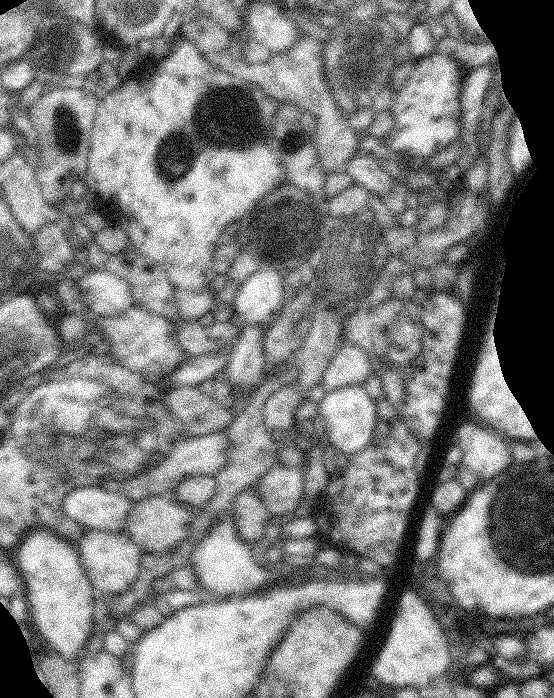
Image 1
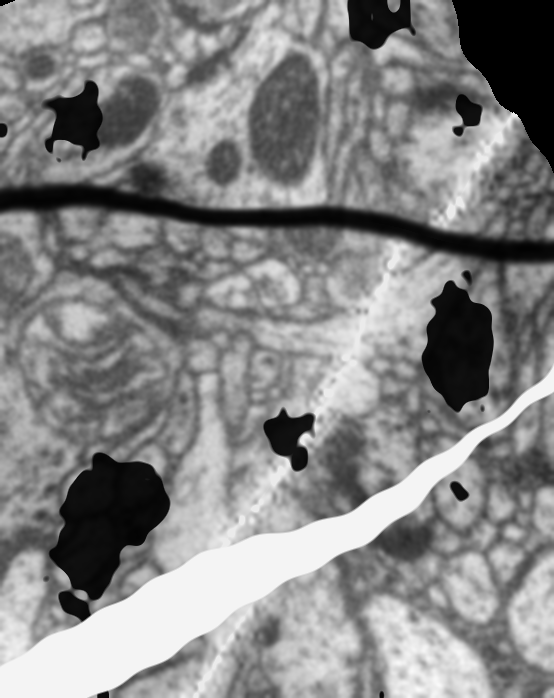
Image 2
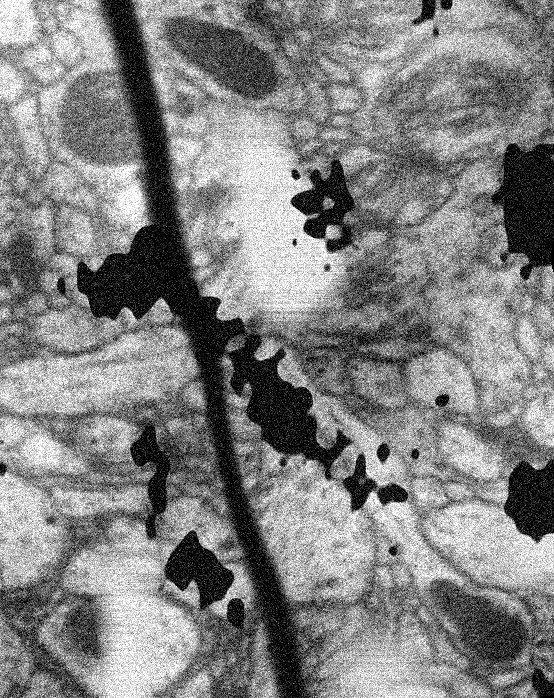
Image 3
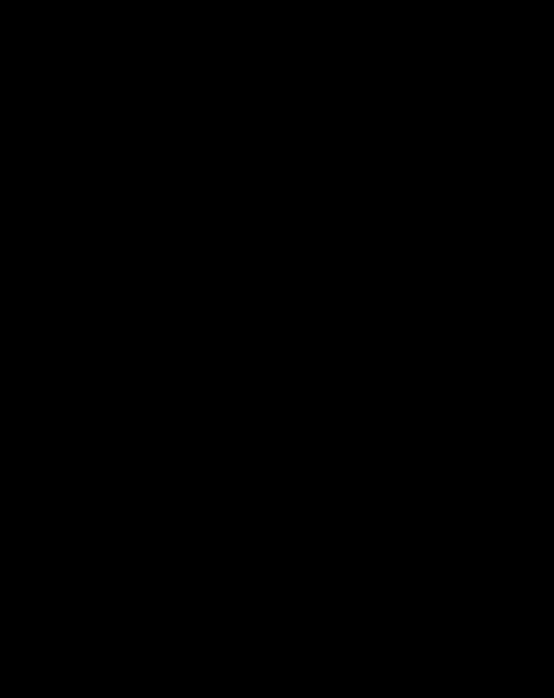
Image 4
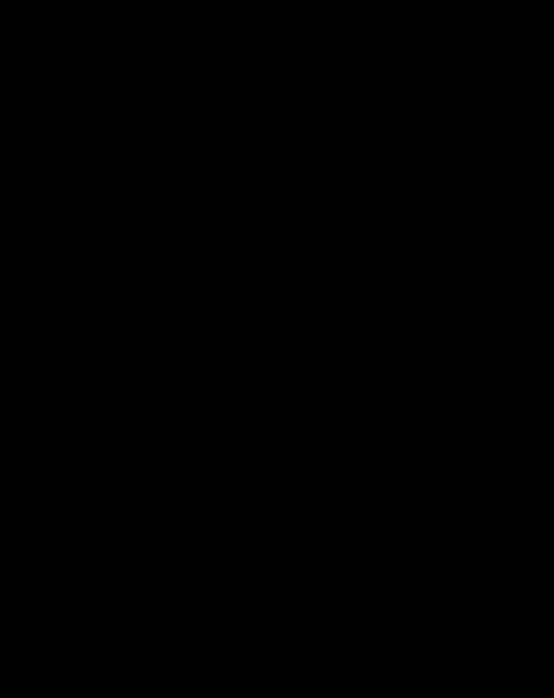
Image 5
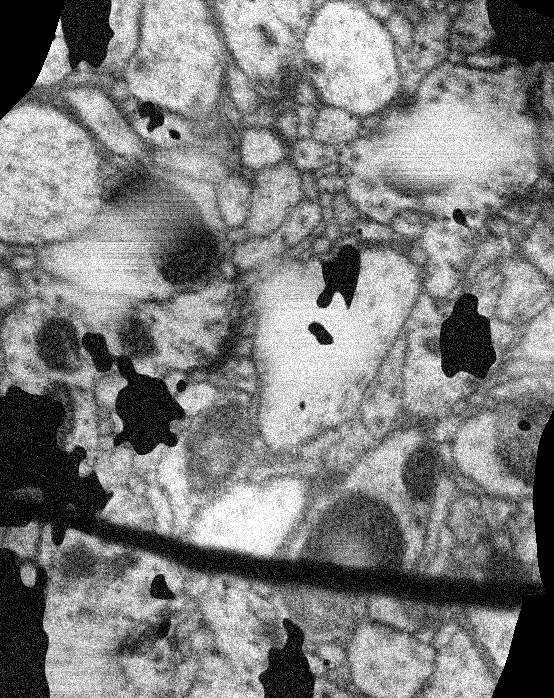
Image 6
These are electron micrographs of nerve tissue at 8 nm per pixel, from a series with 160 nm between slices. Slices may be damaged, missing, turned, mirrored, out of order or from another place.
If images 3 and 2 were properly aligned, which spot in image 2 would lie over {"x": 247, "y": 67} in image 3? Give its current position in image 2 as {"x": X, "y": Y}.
{"x": 72, "y": 159}

